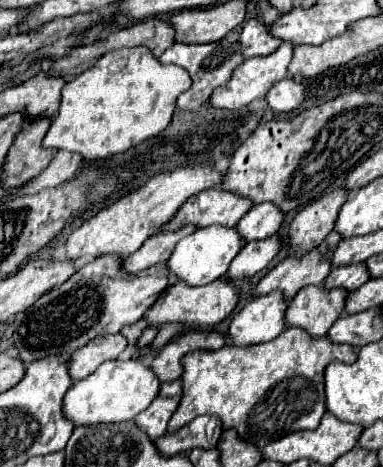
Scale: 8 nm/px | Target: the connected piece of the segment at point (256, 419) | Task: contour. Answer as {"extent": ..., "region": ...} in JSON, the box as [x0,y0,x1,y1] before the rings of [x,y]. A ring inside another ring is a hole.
{"extent":[168,328,356,450],"region":[[[286,328],[272,342],[254,344],[248,348],[224,346],[216,352],[192,352],[182,358],[182,400],[168,422],[168,434],[190,424],[194,418],[208,414],[222,422],[222,428],[236,430],[238,438],[262,450],[266,444],[276,442],[298,430],[316,430],[324,416],[324,368],[330,362],[354,362],[356,348],[348,344],[332,344],[326,338],[310,338],[300,328]]]}

